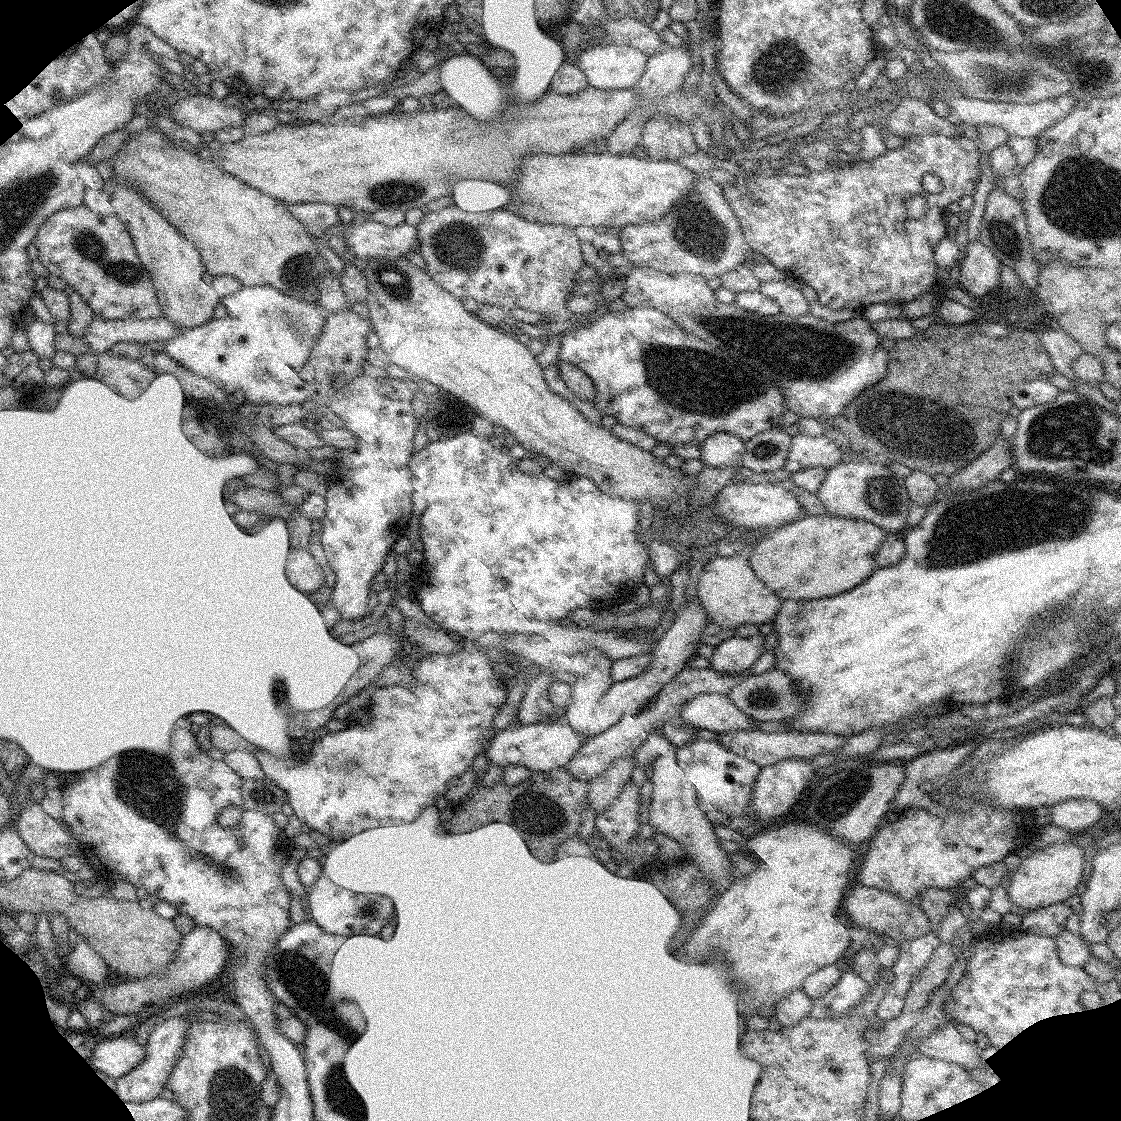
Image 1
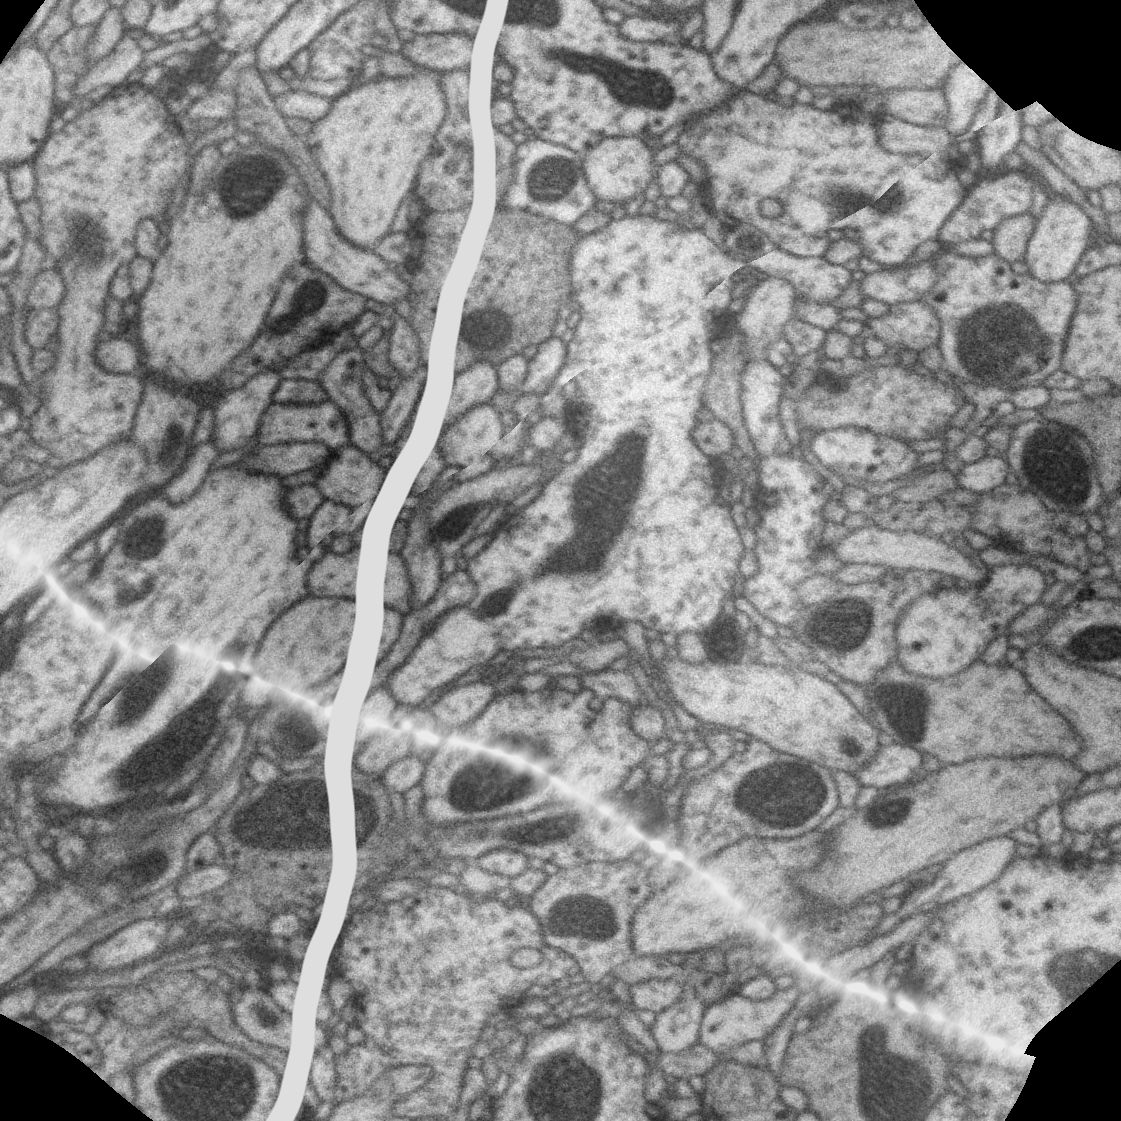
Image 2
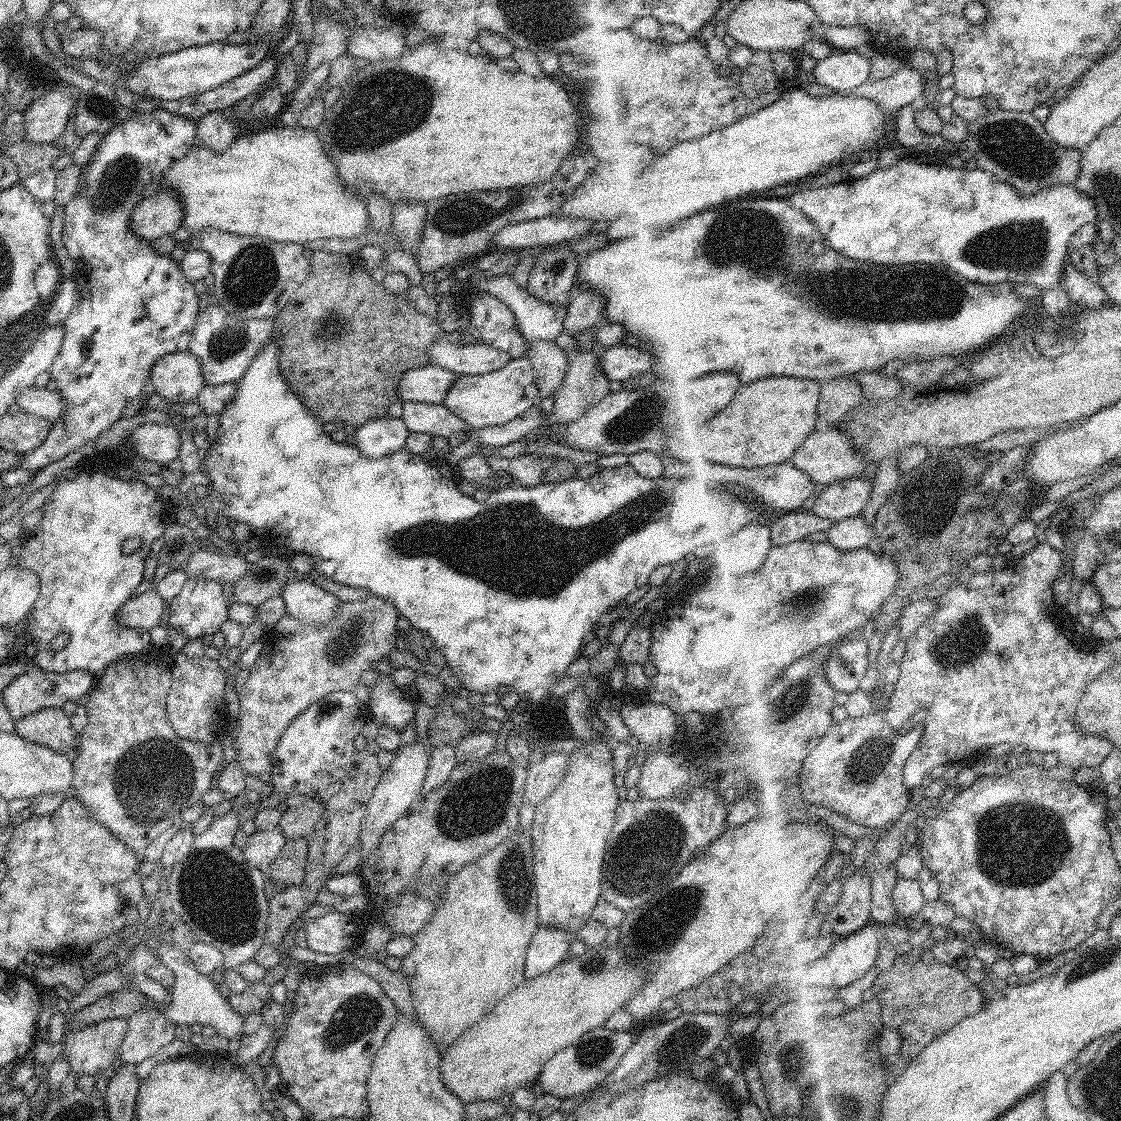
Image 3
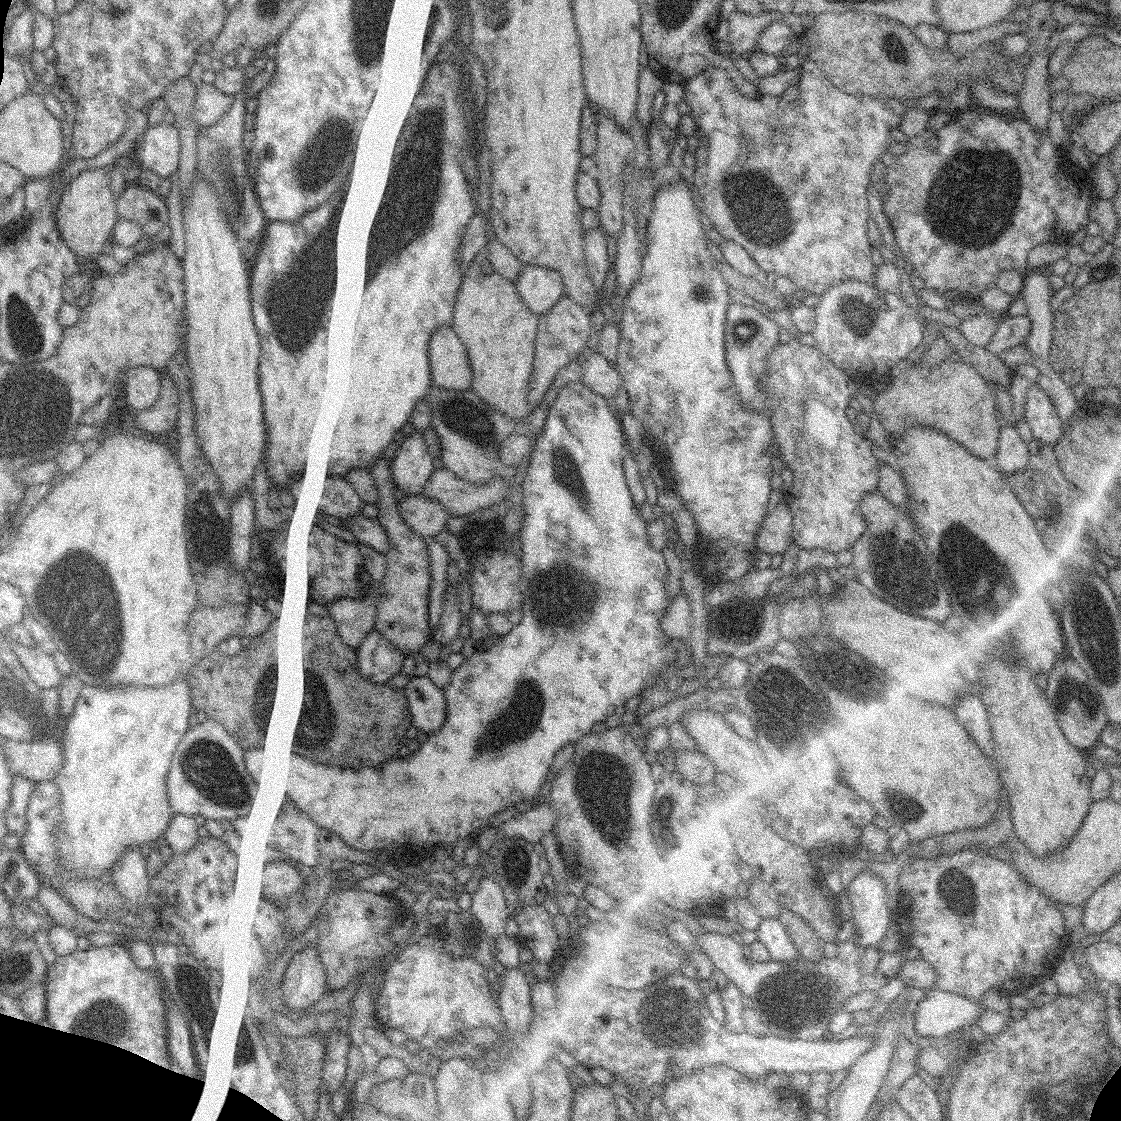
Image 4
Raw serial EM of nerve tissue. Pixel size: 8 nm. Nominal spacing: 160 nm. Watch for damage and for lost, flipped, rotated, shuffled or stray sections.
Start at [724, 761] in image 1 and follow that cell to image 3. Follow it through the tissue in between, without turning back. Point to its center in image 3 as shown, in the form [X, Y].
[538, 321]

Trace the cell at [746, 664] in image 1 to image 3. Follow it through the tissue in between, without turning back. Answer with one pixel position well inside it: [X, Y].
[623, 362]

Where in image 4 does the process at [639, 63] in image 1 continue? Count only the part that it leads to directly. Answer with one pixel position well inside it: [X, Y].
[1039, 413]

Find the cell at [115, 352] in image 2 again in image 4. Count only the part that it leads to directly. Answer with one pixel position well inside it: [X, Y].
[144, 383]

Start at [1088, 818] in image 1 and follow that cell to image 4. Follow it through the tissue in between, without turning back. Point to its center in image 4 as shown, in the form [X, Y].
[159, 151]

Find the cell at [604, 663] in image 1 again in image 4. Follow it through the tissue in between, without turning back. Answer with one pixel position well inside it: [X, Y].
[403, 617]

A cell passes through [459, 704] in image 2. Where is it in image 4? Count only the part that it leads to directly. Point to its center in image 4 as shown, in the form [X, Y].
[602, 377]

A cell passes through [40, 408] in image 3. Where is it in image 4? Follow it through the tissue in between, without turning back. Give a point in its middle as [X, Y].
[305, 981]

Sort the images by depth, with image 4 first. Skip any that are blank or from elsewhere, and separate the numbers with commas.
4, 3, 2, 1

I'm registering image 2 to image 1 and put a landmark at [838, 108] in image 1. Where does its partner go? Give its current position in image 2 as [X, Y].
[500, 1078]

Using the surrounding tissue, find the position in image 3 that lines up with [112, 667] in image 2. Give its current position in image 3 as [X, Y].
[886, 264]

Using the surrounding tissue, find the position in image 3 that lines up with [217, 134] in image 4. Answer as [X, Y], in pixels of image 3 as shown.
[866, 125]

